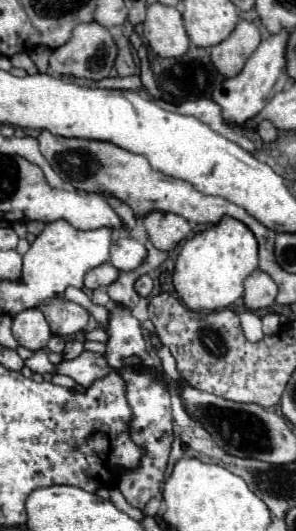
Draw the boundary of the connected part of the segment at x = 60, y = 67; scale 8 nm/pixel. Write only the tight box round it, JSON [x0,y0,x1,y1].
[49,23,117,79]

